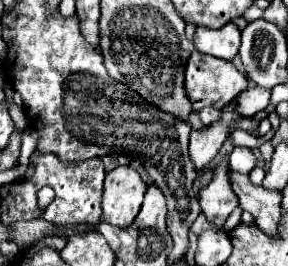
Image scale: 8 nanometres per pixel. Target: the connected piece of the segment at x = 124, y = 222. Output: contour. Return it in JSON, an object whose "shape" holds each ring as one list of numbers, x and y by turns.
{"shape":[[130,165,116,167,106,173,102,221,122,229,130,227,140,211,144,191,146,183,142,181,140,173]]}

